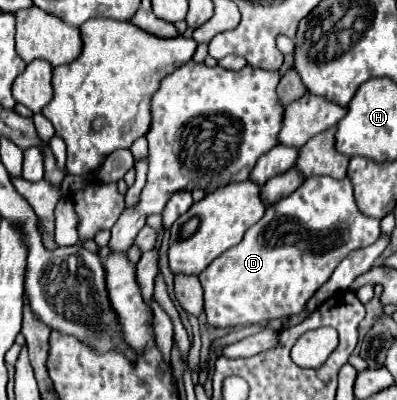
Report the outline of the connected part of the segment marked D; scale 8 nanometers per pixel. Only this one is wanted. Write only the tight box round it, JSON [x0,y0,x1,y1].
[200,177,380,329]

